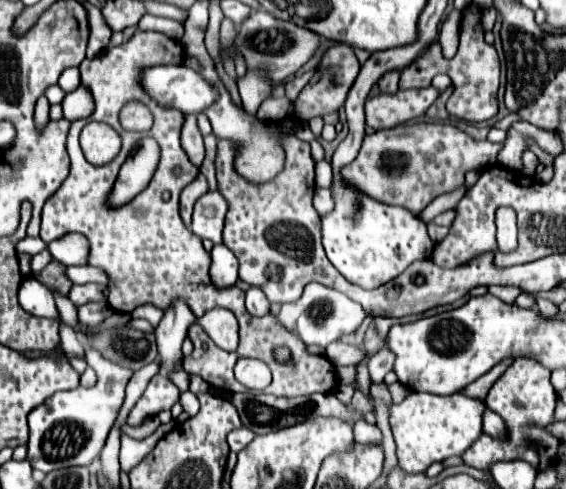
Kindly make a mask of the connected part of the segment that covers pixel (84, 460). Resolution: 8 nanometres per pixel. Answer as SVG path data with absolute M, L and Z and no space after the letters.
M86 347L86 362L96 369L96 385L94 387L78 387L72 391L58 391L48 397L42 405L30 411L28 427L28 461L32 469L42 473L50 473L56 469L72 467L72 465L90 465L102 451L106 437L116 423L120 407L124 403L124 389L130 381L132 373L112 361L106 361L102 353Z

